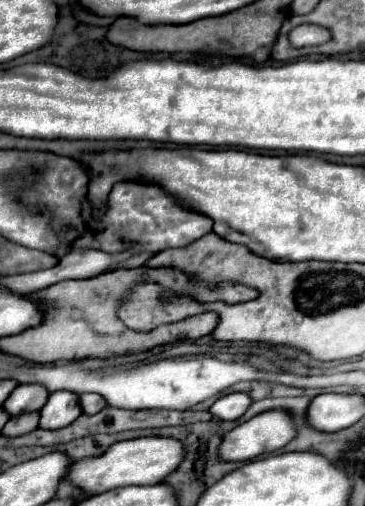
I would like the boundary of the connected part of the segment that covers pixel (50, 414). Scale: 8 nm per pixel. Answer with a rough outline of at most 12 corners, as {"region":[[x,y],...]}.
{"region":[[56,391],[40,409],[40,429],[62,429],[82,415],[78,395]]}

